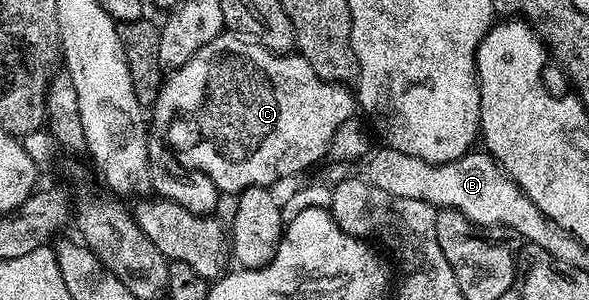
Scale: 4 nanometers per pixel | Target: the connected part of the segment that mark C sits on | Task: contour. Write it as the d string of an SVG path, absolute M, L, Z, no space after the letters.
M236 31L220 33L213 41L206 43L206 47L202 47L202 51L198 51L182 67L171 70L165 76L164 84L160 87L160 98L154 106L154 112L162 120L168 121L168 137L166 136L168 148L191 169L197 169L207 175L224 195L228 195L228 193L239 195L243 189L272 187L275 186L275 181L280 181L283 177L292 177L295 173L300 173L303 169L318 164L323 159L324 153L326 157L326 154L331 150L332 140L336 132L340 130L344 123L353 120L355 113L352 112L357 112L357 109L358 102L353 90L347 84L324 81L314 71L314 67L310 67L310 63L305 57L274 53L260 42L251 40Z

